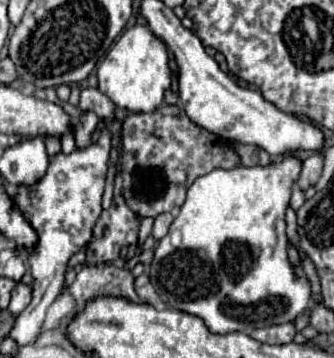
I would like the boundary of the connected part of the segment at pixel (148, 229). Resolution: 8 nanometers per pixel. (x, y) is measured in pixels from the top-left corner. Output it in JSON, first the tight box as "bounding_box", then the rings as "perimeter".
{"bounding_box":[136,217,154,255],"perimeter":[[[147,217],[142,220],[138,233],[138,244],[136,246],[137,255],[141,254],[144,242],[151,235],[153,223],[154,223],[154,218],[151,217]]]}

